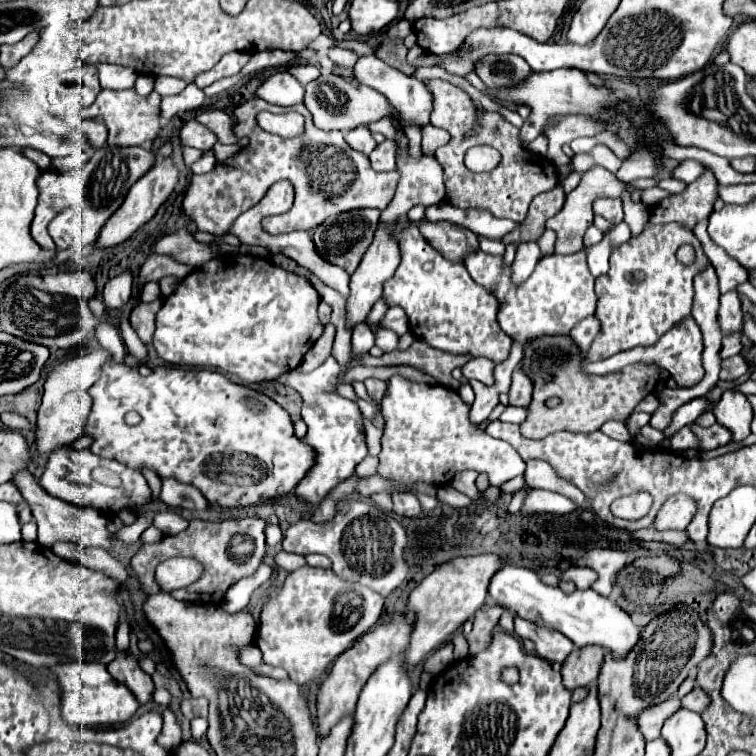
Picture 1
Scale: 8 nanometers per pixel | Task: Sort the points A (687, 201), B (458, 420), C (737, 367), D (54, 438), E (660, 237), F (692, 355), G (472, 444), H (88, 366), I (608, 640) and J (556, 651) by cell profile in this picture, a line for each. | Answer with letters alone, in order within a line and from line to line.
A
B G
C
D H
E
F
I
J

